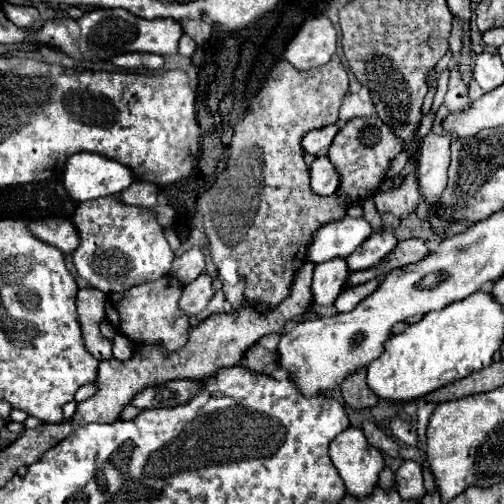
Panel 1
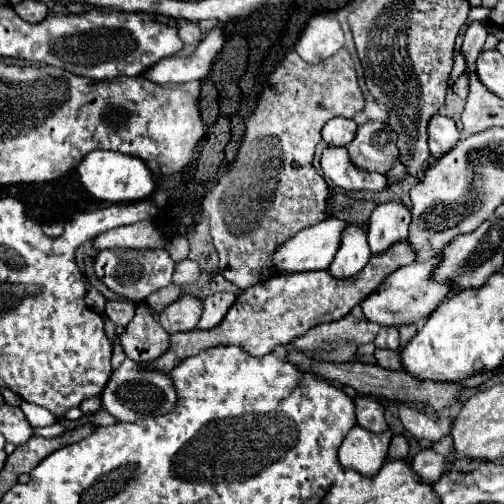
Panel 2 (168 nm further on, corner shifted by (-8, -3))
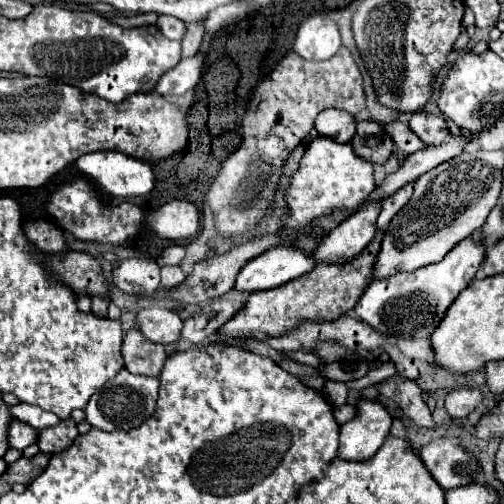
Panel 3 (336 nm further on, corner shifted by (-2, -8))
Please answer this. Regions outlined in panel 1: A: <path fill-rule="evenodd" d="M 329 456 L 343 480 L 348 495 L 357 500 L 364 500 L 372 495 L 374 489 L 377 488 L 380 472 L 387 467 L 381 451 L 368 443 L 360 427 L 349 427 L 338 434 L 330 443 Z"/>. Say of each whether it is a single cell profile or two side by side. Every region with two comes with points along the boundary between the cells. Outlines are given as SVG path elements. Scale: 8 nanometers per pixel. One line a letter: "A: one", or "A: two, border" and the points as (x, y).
A: one

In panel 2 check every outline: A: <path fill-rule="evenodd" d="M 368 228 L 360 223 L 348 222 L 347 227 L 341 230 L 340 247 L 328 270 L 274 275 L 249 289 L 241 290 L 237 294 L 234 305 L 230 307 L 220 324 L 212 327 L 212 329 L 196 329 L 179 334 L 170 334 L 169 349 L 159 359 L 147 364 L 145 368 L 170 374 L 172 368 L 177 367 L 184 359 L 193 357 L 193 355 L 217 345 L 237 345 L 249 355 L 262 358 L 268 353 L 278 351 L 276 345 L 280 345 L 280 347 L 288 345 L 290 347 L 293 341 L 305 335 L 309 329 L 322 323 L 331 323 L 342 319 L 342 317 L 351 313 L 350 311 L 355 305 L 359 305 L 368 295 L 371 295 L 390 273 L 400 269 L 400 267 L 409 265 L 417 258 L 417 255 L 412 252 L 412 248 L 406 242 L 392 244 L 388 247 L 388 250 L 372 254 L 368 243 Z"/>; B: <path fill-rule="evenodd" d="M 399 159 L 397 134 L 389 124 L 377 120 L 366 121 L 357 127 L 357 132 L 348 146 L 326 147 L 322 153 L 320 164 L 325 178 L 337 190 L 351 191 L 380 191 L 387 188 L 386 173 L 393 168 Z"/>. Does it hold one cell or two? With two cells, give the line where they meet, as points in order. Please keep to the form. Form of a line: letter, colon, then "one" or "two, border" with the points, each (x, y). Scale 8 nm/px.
A: two, border (373, 254), (363, 267), (351, 276), (336, 277), (327, 270)
B: two, border (346, 146), (345, 149), (349, 158), (356, 165), (369, 171), (377, 171), (384, 174)

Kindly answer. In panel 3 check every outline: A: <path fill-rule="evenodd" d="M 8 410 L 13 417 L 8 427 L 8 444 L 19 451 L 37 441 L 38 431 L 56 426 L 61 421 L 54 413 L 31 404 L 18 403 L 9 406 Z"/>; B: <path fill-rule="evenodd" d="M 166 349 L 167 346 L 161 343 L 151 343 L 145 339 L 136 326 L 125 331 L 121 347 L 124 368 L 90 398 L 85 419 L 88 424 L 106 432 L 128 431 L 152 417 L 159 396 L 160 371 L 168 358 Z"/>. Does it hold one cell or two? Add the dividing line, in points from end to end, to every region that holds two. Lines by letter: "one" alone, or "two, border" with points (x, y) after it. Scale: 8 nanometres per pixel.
A: two, border (13, 419), (17, 418), (25, 423), (30, 423), (37, 431)
B: two, border (124, 368), (135, 374), (158, 377)

